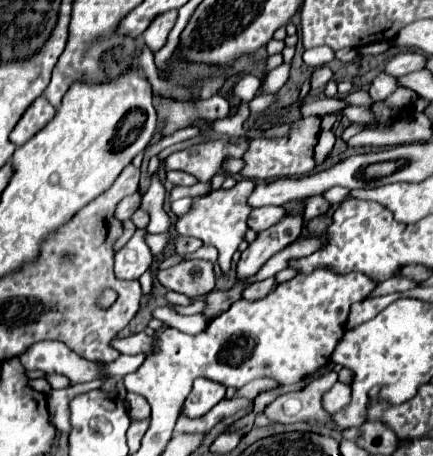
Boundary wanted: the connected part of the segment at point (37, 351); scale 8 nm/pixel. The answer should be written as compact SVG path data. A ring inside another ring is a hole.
M37 342L23 356L19 356L19 360L27 370L67 376L71 380L70 386L99 378L101 370L97 364L79 358L63 342Z

